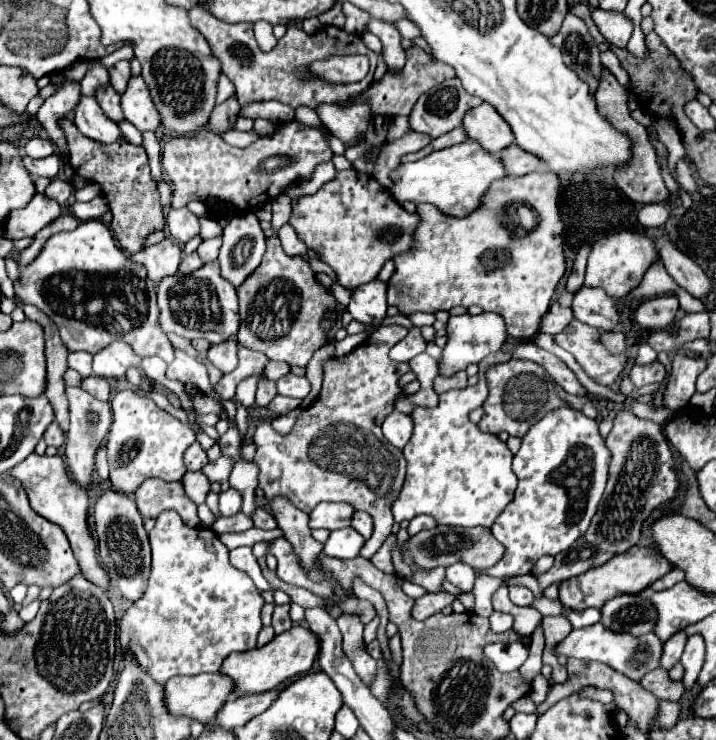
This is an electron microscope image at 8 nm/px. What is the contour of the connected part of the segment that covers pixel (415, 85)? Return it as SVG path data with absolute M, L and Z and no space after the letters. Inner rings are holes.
M409 48L407 50L407 64L401 70L401 74L385 74L379 82L373 82L363 94L359 94L357 98L353 98L349 104L353 102L369 102L371 104L371 112L373 114L383 114L383 116L409 116L409 110L413 108L413 102L425 92L429 90L433 84L441 84L445 80L455 78L455 70L439 60L431 60L425 50L421 48Z

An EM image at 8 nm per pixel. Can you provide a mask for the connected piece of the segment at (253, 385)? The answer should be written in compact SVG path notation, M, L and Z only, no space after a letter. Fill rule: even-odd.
M263 374L249 376L249 378L245 378L245 380L237 386L235 398L237 398L245 408L251 408L251 406L253 406L253 402L255 402L255 390L257 390L257 384L259 384L261 378L263 378Z

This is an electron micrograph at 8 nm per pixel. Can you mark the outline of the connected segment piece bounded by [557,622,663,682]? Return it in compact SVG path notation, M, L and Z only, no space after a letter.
M599 622L599 624L587 626L587 628L573 630L563 642L559 642L557 654L565 654L569 658L581 658L581 660L595 660L595 662L601 662L601 664L621 672L623 676L627 676L635 682L641 682L641 678L647 672L659 668L661 654L663 654L663 642L659 640L659 636L655 632L649 632L643 636L633 636L629 632L609 630L607 626L603 626Z

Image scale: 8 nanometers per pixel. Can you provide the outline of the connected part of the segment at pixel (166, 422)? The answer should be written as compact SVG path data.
M133 390L117 392L111 400L113 424L107 436L107 458L111 468L111 484L123 494L133 494L137 486L151 476L165 480L181 480L187 472L183 464L183 452L195 442L195 432L177 420L175 416L161 410L151 398L139 396Z

